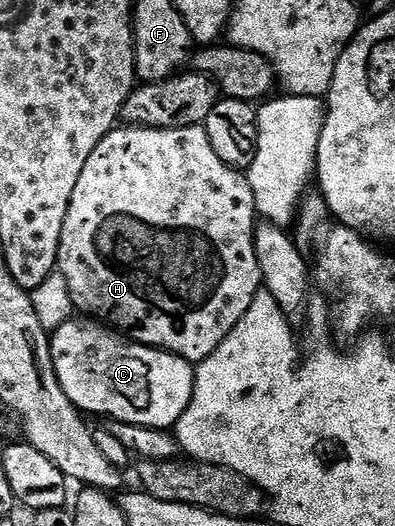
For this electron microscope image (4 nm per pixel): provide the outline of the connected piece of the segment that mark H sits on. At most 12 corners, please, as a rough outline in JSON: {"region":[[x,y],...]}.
{"region":[[122,125],[72,189],[75,312],[197,365],[262,287],[205,126]]}

